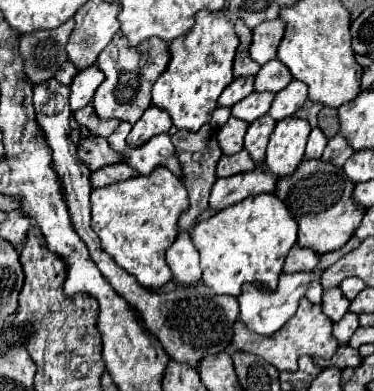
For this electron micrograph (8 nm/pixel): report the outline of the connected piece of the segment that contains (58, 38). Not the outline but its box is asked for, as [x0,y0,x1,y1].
[20,19,74,85]

